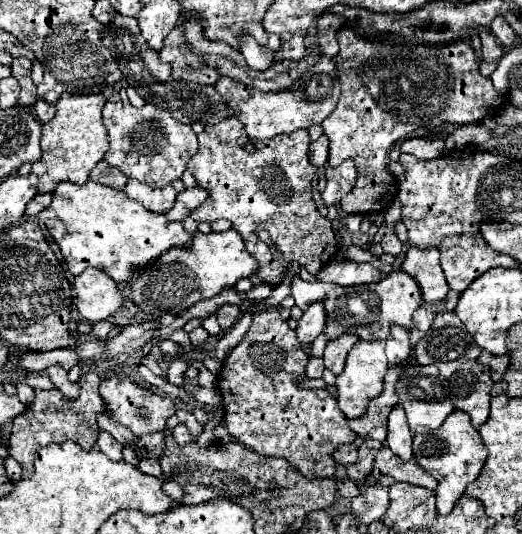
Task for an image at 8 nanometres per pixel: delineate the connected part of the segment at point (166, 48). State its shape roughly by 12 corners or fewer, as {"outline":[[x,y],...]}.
{"outline":[[175,27],[159,56],[169,58],[177,81],[213,85],[221,75],[187,51]]}

